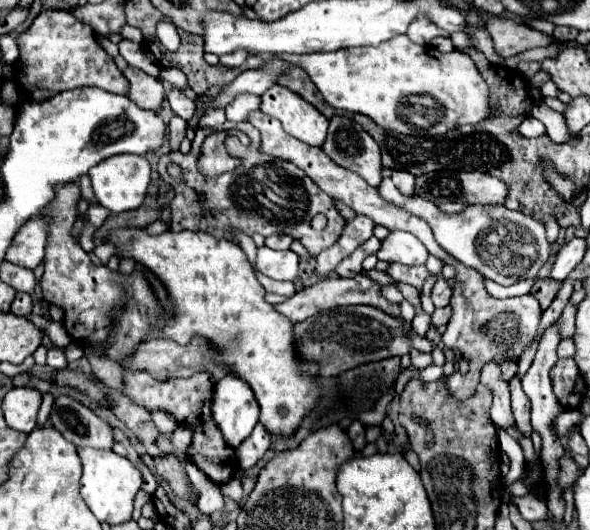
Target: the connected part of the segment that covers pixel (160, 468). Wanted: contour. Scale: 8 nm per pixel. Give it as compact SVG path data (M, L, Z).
M169 455L165 459L155 459L155 465L157 465L157 473L169 481L173 493L191 501L191 489L189 489L187 479L185 479L187 477L185 465L179 459L175 459L173 455Z

